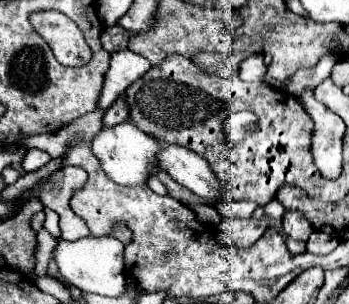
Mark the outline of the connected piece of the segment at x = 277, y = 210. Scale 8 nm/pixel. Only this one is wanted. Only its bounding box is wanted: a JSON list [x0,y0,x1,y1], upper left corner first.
[264,199,284,221]

